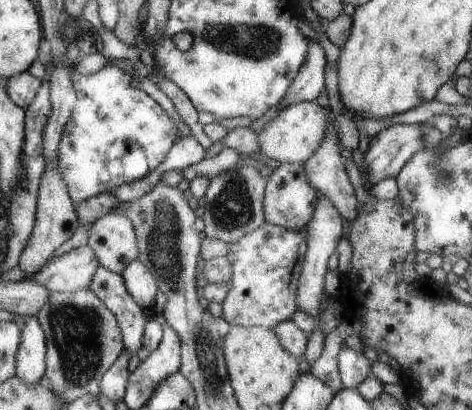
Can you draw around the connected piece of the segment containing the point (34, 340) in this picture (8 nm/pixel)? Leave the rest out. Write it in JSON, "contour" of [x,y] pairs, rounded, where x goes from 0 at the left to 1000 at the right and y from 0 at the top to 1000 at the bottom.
{"contour":[[[78,771],[51,773],[47,834],[36,863],[36,915],[64,941],[100,905],[100,820]]]}

